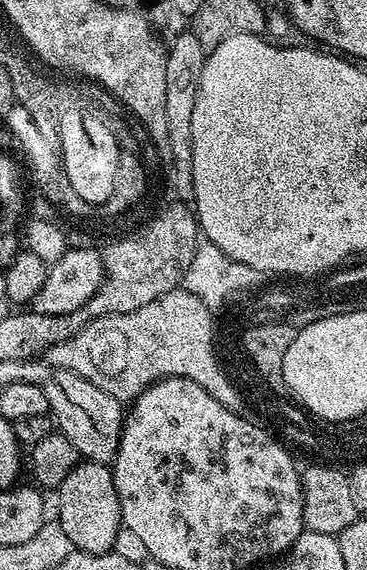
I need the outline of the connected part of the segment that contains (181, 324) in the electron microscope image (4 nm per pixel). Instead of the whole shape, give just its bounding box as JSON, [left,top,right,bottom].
[44,291,239,406]

